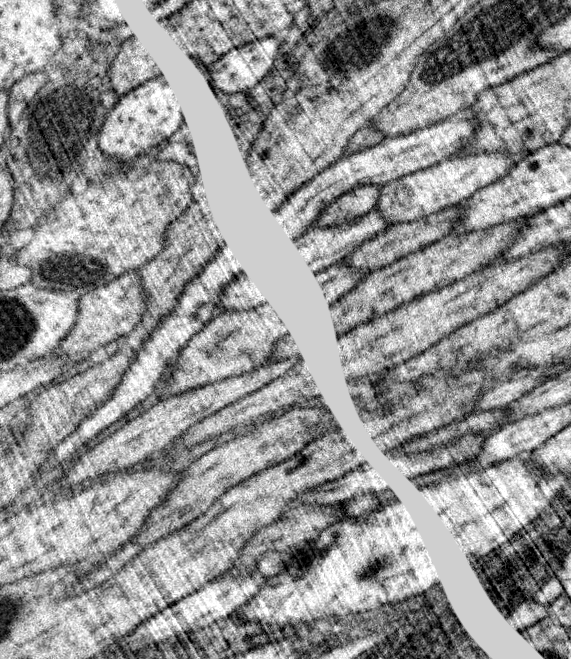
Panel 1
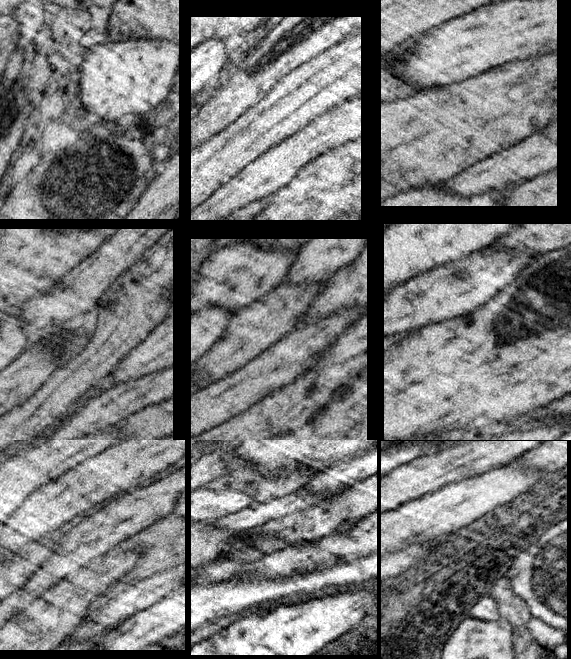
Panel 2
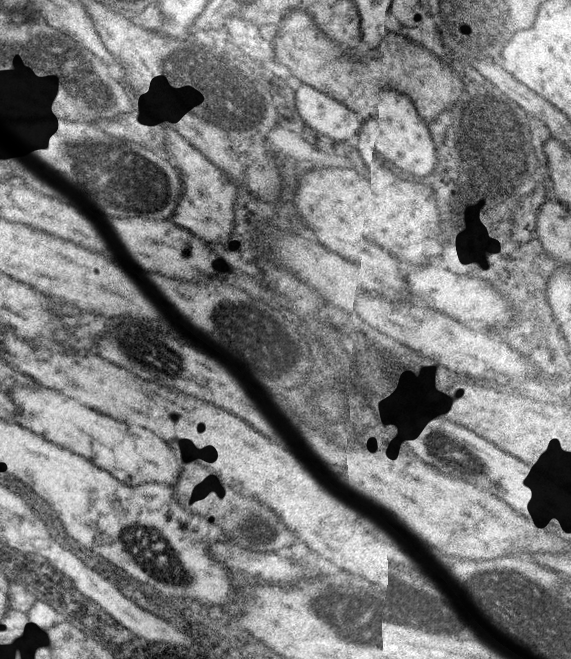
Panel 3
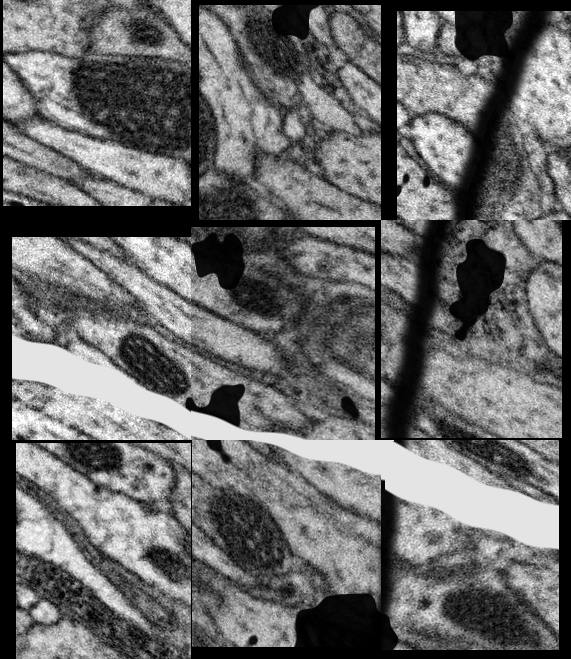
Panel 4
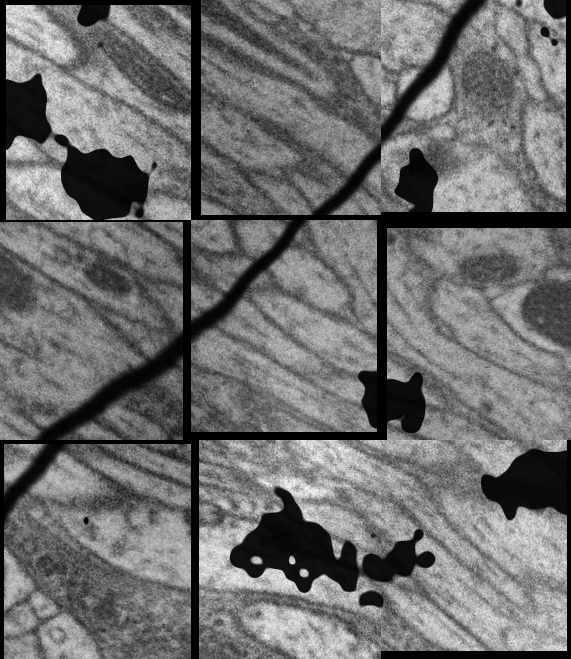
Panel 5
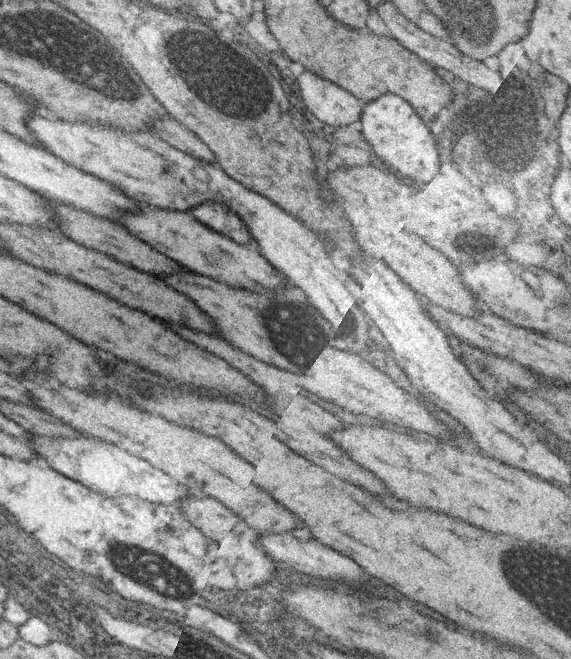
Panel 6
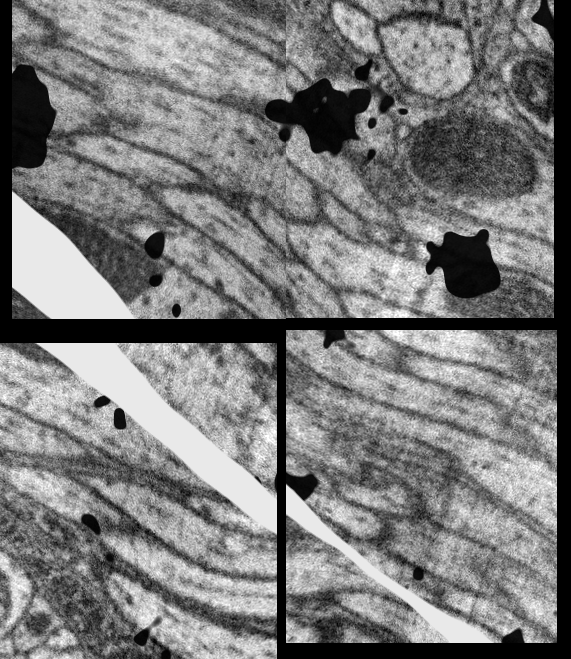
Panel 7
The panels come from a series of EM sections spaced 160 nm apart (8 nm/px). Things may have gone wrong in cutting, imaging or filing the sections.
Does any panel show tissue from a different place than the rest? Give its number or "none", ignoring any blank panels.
none

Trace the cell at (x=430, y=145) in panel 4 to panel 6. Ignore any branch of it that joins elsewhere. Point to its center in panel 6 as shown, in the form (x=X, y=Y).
(x=398, y=136)

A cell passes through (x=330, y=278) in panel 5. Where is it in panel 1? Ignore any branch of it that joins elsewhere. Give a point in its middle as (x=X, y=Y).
(x=315, y=250)

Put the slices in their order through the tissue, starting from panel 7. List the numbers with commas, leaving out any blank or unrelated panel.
7, 2, 5, 1, 6, 3, 4

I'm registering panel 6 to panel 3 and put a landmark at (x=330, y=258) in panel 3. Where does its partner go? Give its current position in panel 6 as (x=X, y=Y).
(x=335, y=248)

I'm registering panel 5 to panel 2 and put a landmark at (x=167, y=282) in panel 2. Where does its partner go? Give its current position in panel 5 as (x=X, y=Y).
(x=356, y=252)

